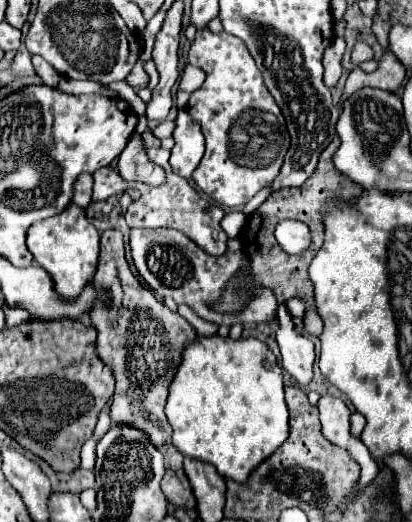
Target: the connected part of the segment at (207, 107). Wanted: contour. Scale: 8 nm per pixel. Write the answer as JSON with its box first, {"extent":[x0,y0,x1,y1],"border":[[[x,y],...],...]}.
{"extent":[186,28,288,208],"border":[[[208,28],[196,32],[188,62],[206,72],[204,84],[192,92],[186,106],[190,116],[202,126],[206,138],[206,152],[192,180],[218,204],[228,208],[244,206],[266,188],[280,170],[288,150],[284,116],[264,86],[260,70],[252,56],[248,56],[244,42],[236,40],[236,36],[228,36],[228,32],[212,34]]]}

